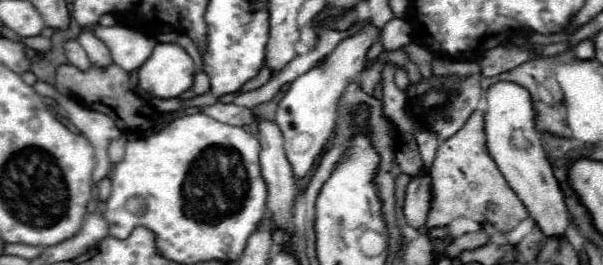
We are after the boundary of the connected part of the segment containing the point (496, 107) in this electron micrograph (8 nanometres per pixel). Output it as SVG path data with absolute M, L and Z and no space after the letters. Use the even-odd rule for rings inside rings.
M497 81L487 91L487 111L485 111L485 137L487 137L487 151L497 163L499 171L511 185L511 189L517 193L517 197L527 207L529 215L535 219L535 223L541 227L543 235L547 237L561 237L565 235L571 217L565 207L565 195L561 191L559 181L553 175L551 161L547 157L541 133L535 129L535 109L531 93L513 83L513 81ZM515 129L523 129L525 137L531 141L529 149L517 149L511 143L511 135Z

